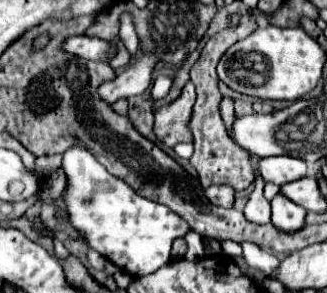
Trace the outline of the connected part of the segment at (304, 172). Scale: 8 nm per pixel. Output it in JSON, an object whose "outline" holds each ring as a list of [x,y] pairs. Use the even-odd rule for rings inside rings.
{"outline":[[[270,156],[260,160],[260,174],[264,180],[270,180],[278,186],[286,182],[294,182],[298,178],[308,176],[308,164],[300,158],[282,158],[282,156]]]}

